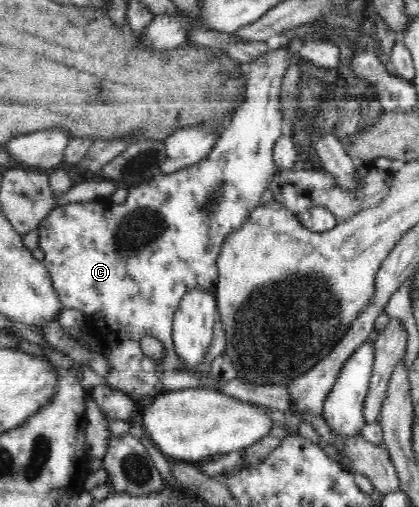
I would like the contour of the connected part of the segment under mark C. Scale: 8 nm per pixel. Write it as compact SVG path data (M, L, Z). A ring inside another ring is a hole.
M288 47L270 49L254 63L250 62L250 73L254 73L254 85L250 85L250 105L238 113L234 129L230 129L226 137L220 137L202 161L177 173L161 173L142 185L130 187L124 203L114 203L109 199L68 203L52 210L40 222L37 230L39 247L45 255L42 262L58 294L59 303L65 309L76 309L82 313L87 333L97 339L109 363L106 383L118 392L129 393L134 401L152 398L162 391L160 373L188 369L185 361L174 352L174 314L190 289L215 287L219 278L217 257L222 243L230 233L240 229L240 225L244 225L250 213L260 205L262 193L269 188L270 180L276 174L273 150L284 131L277 95L291 65L292 52ZM144 336L156 337L164 343L166 355L162 363L156 363L142 351L141 339Z

